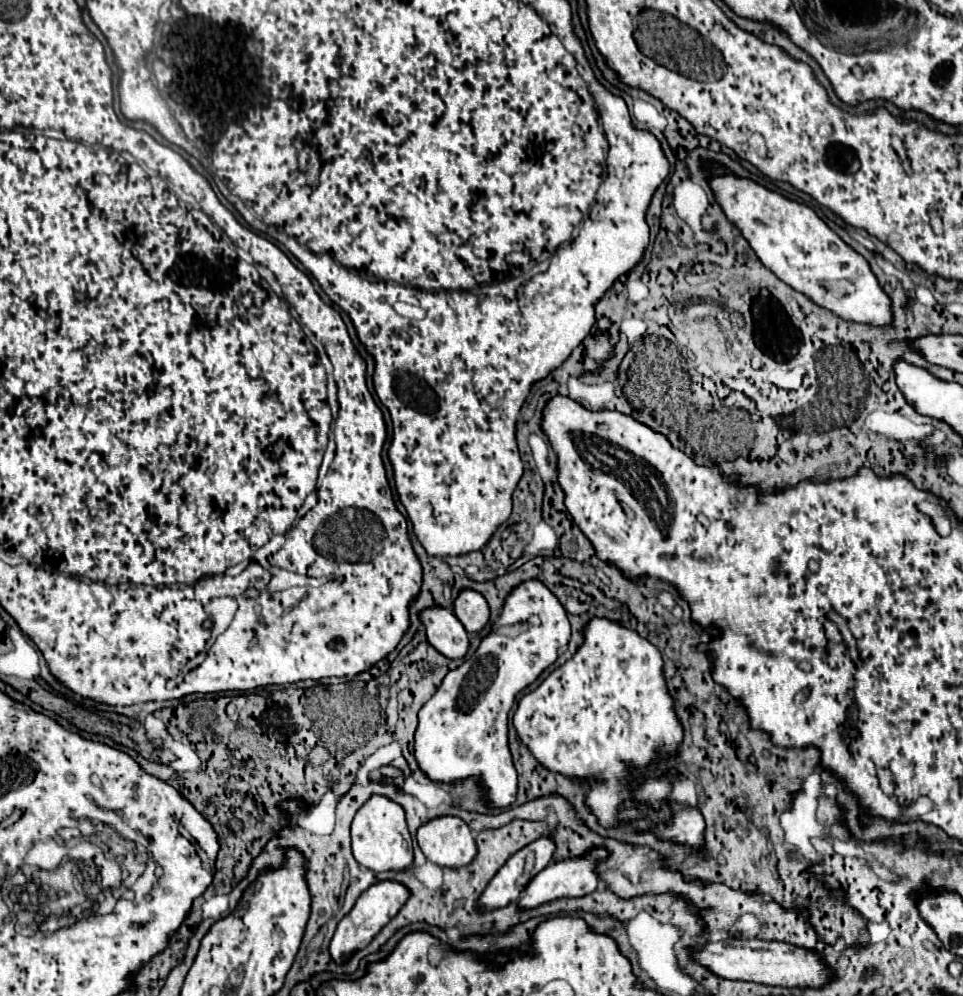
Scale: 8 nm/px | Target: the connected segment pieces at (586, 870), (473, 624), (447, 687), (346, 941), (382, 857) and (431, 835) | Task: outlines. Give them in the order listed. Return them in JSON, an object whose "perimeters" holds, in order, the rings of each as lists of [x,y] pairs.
{"perimeters":[[[[593,848],[581,858],[569,858],[569,860],[561,860],[561,862],[551,862],[545,870],[541,870],[533,878],[533,882],[529,882],[529,886],[525,888],[523,896],[517,902],[517,908],[523,912],[523,910],[531,910],[531,908],[537,908],[541,904],[547,904],[547,902],[553,902],[553,900],[559,900],[559,898],[583,898],[583,896],[591,894],[599,884],[599,878],[593,872],[595,864],[605,856],[607,856],[607,850]]],[[[463,590],[455,600],[455,616],[461,620],[467,632],[477,634],[489,622],[489,606],[479,592]]],[[[527,580],[513,588],[507,596],[501,616],[497,618],[493,632],[481,640],[475,656],[471,656],[465,664],[451,670],[433,698],[419,710],[419,726],[415,732],[415,760],[421,772],[433,780],[443,784],[453,784],[457,780],[477,776],[481,780],[481,788],[485,788],[485,798],[489,808],[509,808],[517,798],[517,770],[513,766],[511,750],[507,744],[507,718],[509,710],[515,702],[515,696],[533,684],[539,674],[549,668],[557,660],[557,652],[571,638],[571,626],[567,614],[559,600],[539,582]]],[[[385,880],[385,882],[377,882],[373,884],[371,888],[367,888],[357,904],[353,906],[353,910],[339,922],[335,934],[333,934],[333,940],[329,944],[329,950],[331,950],[331,958],[337,962],[337,964],[345,964],[347,956],[355,954],[357,950],[365,948],[375,934],[379,934],[379,930],[401,910],[401,906],[405,904],[405,900],[409,898],[409,890],[403,886],[403,884],[397,884],[397,882],[391,882],[391,880]]],[[[373,796],[357,814],[351,826],[351,838],[353,838],[353,856],[355,860],[373,870],[373,872],[401,872],[407,870],[413,862],[413,846],[411,846],[411,834],[407,830],[405,812],[399,804],[385,796]]],[[[435,818],[419,828],[417,840],[427,860],[445,868],[469,866],[477,856],[475,838],[461,818]]]]}

